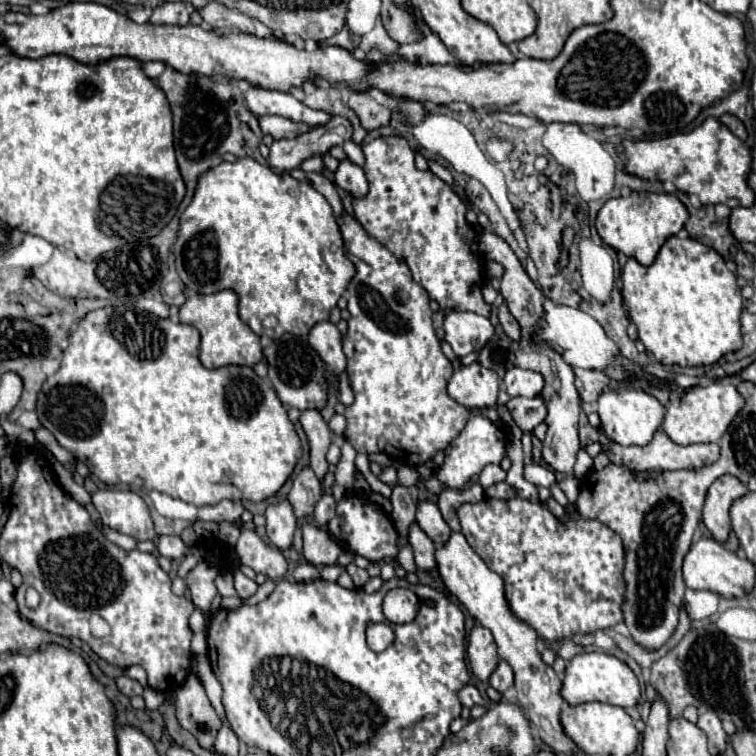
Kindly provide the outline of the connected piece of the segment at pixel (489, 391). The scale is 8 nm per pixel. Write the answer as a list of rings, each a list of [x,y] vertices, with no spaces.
[[[474,362],[452,374],[448,394],[466,408],[498,408],[498,386],[498,374]]]

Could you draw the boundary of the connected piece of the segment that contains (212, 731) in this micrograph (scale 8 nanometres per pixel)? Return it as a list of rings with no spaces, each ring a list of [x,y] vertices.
[[[188,676],[186,682],[178,688],[176,718],[202,748],[214,752],[214,738],[222,728],[222,720],[210,704],[204,686],[194,676]]]

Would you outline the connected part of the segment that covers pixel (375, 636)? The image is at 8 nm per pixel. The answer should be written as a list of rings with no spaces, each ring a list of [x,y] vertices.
[[[370,624],[368,632],[366,632],[366,638],[368,638],[368,646],[374,652],[382,652],[392,644],[394,632],[388,624]]]

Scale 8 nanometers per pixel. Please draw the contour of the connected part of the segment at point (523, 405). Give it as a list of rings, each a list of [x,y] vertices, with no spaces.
[[[510,398],[506,408],[508,408],[514,424],[526,434],[532,434],[534,428],[546,416],[546,406],[544,406],[542,398]]]

